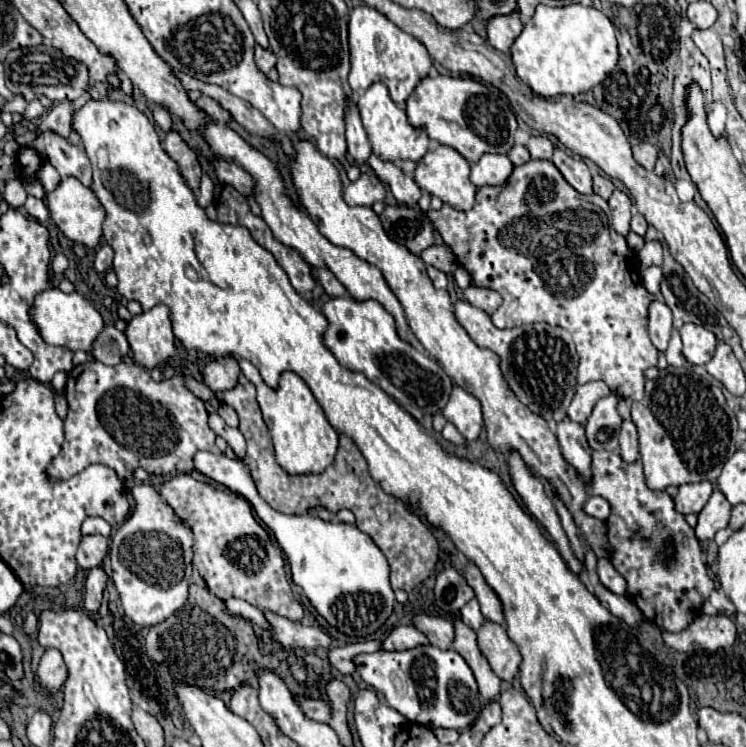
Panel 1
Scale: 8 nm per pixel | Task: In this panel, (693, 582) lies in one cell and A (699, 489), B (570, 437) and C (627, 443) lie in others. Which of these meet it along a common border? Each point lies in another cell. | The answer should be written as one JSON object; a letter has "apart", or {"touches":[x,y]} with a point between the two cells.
{"A":{"touches":[675,508]},"B":{"touches":[591,469]},"C":{"touches":[626,460]}}

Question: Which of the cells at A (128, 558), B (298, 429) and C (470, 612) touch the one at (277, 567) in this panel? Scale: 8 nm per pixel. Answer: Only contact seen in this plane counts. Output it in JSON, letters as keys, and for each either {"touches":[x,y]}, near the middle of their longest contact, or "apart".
{"A":{"touches":[181,522]},"B":"apart","C":"apart"}

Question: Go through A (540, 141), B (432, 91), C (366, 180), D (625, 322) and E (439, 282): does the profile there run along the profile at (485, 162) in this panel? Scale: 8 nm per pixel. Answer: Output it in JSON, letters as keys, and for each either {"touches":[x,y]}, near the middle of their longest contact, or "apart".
{"A":"apart","B":{"touches":[489,152]},"C":"apart","D":{"touches":[498,184]},"E":"apart"}

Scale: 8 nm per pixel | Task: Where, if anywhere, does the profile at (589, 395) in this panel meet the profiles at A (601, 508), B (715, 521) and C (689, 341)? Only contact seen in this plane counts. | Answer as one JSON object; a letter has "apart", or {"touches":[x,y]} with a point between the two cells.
{"A":"apart","B":"apart","C":"apart"}

